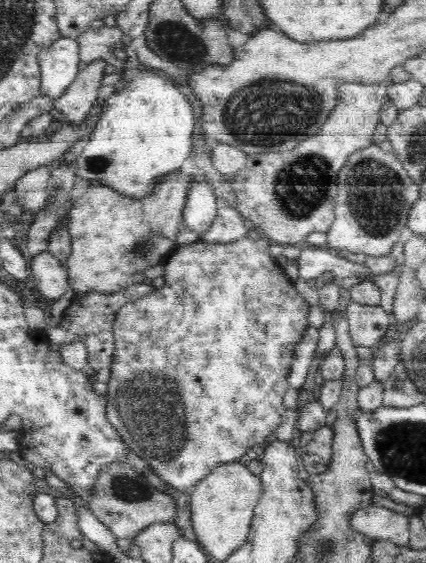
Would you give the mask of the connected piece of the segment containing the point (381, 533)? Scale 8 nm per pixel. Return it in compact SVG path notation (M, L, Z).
M369 503L353 512L350 526L355 531L369 537L371 541L389 541L398 546L406 546L410 540L408 518L399 511Z

